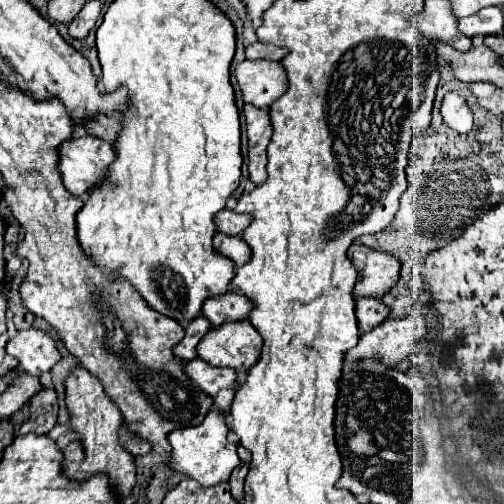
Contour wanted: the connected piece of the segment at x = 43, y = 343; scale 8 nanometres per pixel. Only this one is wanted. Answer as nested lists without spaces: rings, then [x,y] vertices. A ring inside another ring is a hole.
[[[21,330],[7,342],[7,354],[19,360],[19,368],[31,376],[41,376],[49,372],[59,360],[55,340],[43,330]]]

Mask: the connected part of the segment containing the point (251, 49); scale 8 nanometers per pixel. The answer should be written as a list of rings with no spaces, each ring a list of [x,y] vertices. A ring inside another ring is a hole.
[[[253,42],[245,48],[245,58],[247,60],[281,60],[287,54],[287,50],[273,46],[273,44],[265,44],[265,42]]]

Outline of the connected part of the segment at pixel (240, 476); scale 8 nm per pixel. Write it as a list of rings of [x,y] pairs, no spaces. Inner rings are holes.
[[[241,462],[241,464],[233,470],[233,474],[231,474],[231,478],[229,478],[231,494],[233,494],[237,500],[243,498],[243,482],[245,482],[247,470],[249,470],[249,462]]]

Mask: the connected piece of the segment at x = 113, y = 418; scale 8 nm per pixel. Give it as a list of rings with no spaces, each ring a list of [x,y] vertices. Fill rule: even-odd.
[[[81,366],[71,370],[65,388],[67,388],[67,408],[71,414],[71,428],[79,434],[79,440],[83,440],[83,444],[75,440],[63,450],[65,454],[63,466],[69,466],[67,478],[83,482],[93,474],[107,474],[111,488],[117,492],[121,500],[125,500],[137,482],[137,466],[135,466],[135,458],[119,442],[119,428],[123,424],[123,416],[119,408],[105,394],[99,380]],[[83,450],[85,450],[85,460],[83,460]],[[81,462],[83,462],[83,470],[79,470]]]

